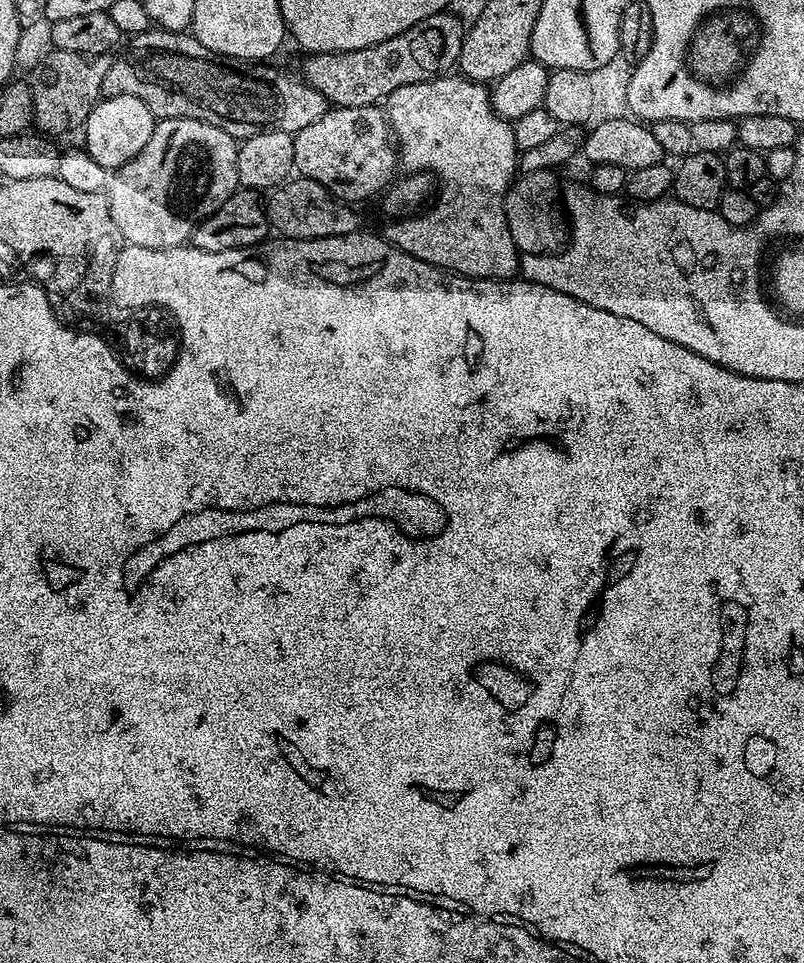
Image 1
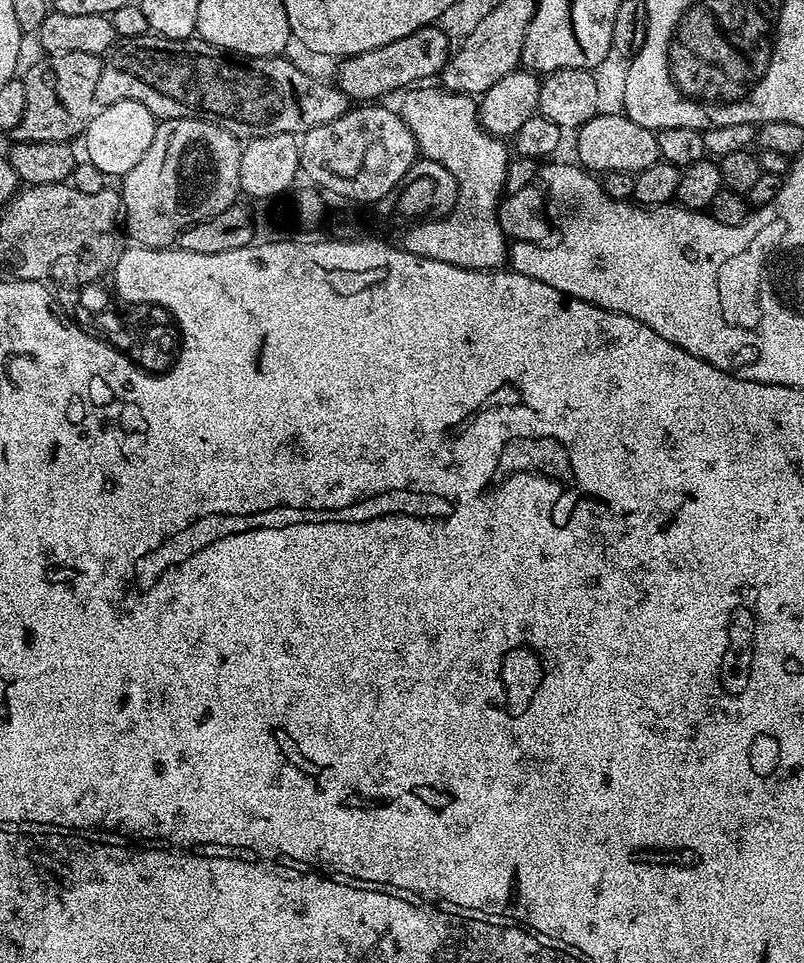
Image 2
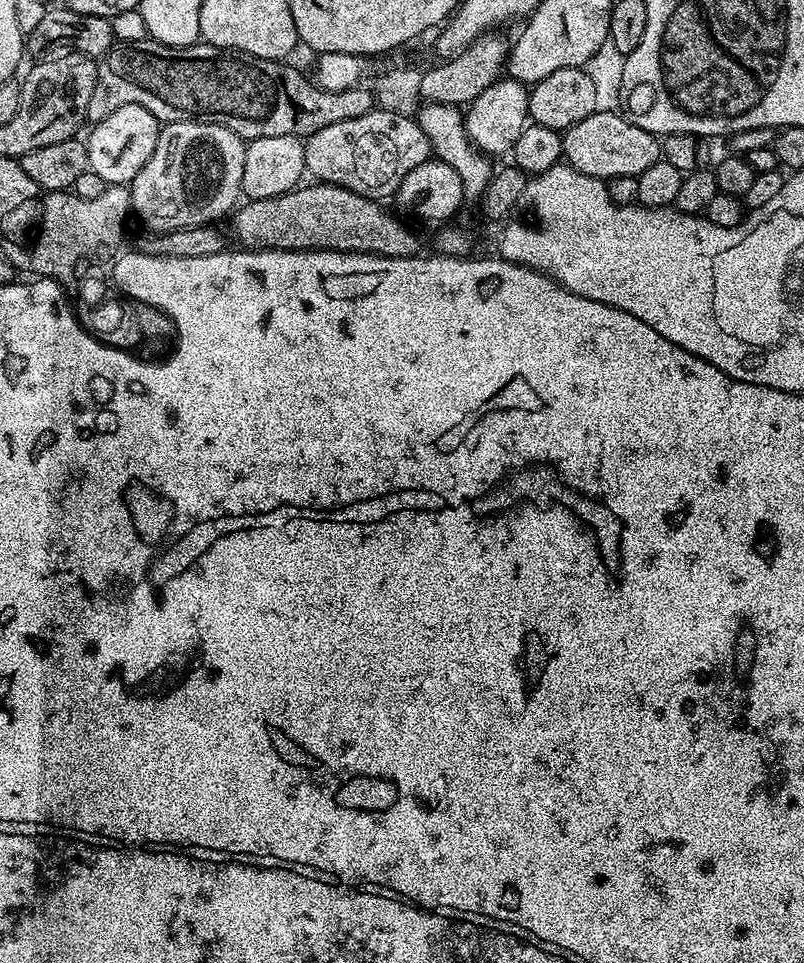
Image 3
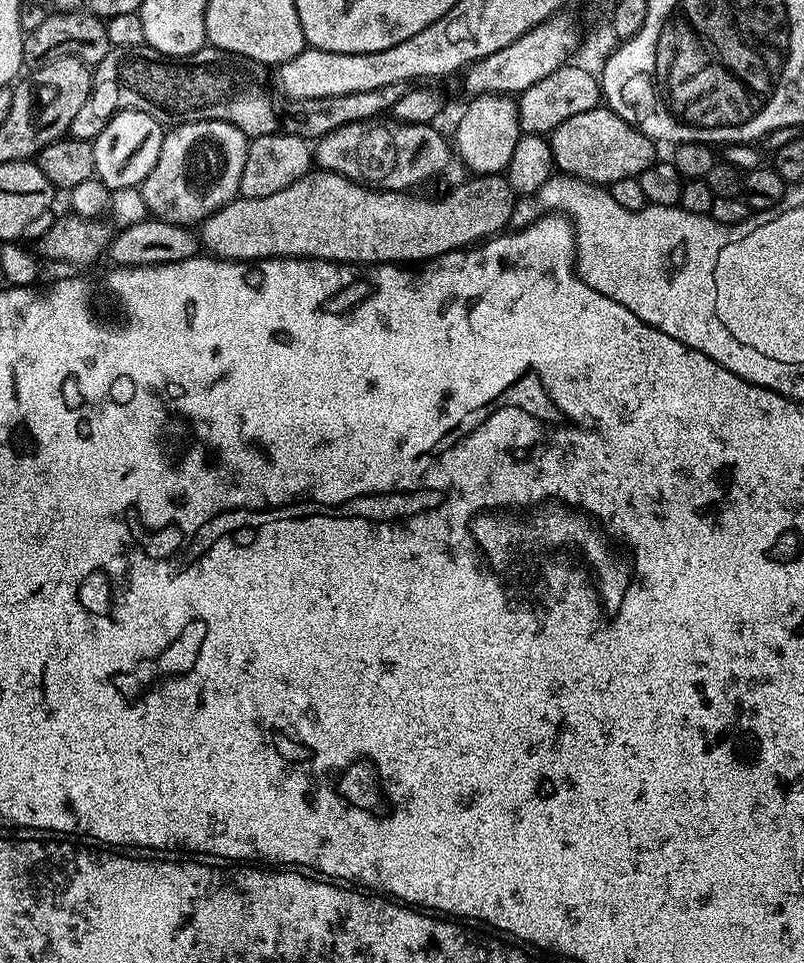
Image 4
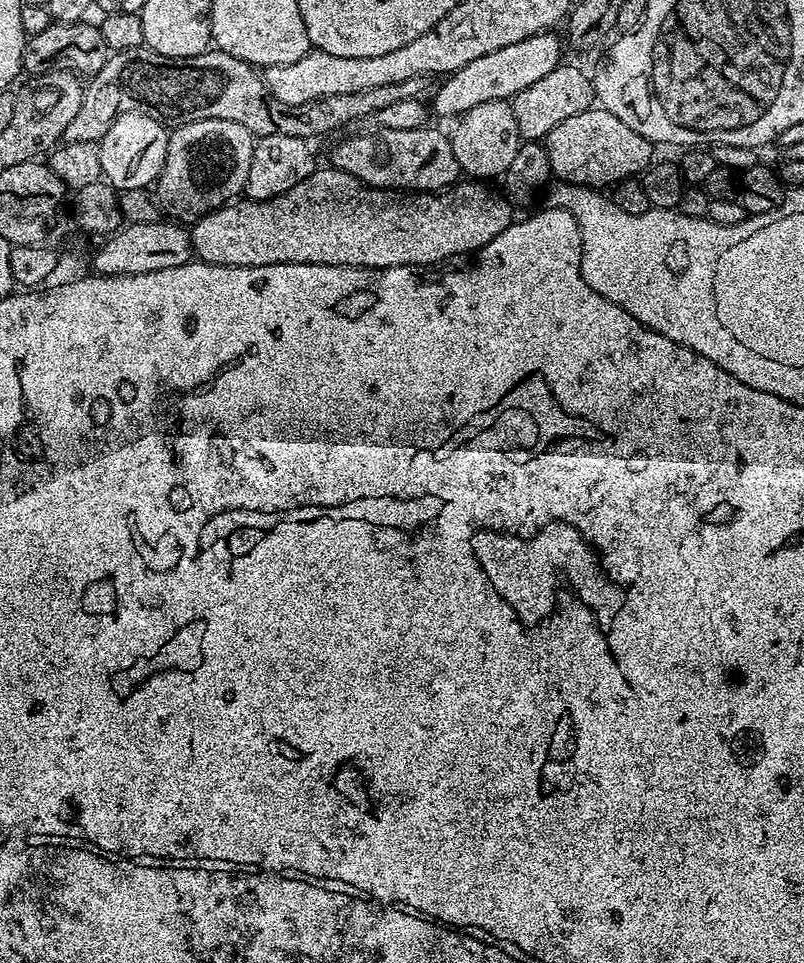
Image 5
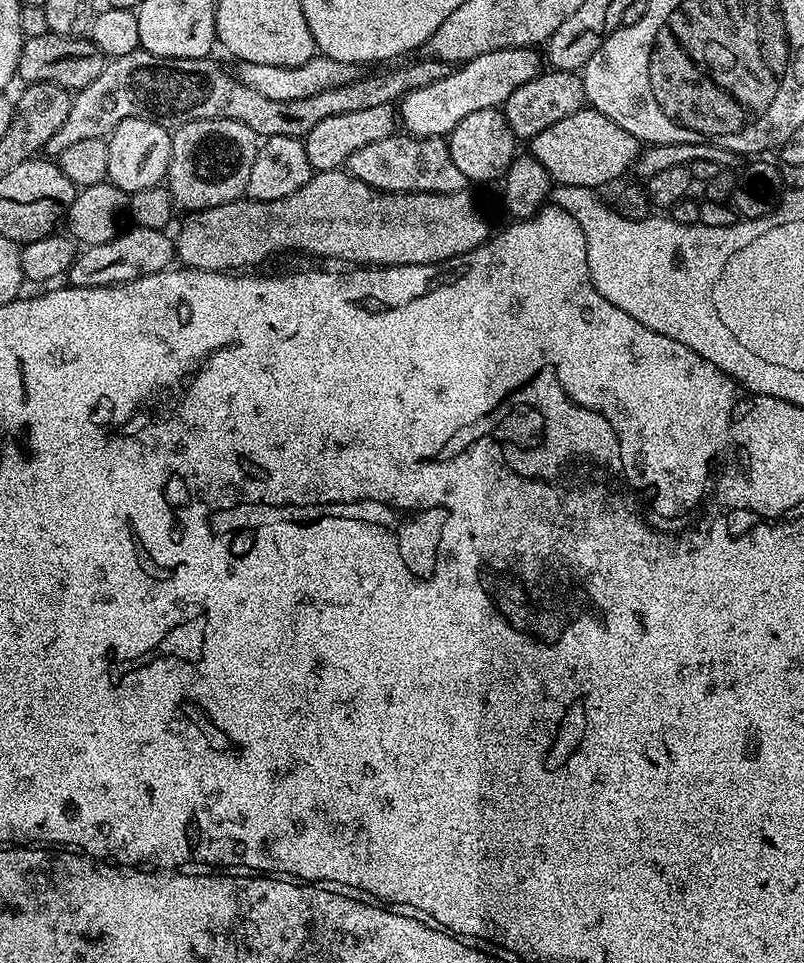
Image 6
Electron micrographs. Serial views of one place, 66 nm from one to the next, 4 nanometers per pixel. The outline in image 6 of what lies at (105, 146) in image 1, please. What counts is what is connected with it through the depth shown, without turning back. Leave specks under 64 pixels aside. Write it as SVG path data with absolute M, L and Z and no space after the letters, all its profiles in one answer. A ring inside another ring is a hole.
M144 116L118 122L108 142L108 180L129 194L157 187L167 177L172 153L172 132Z

